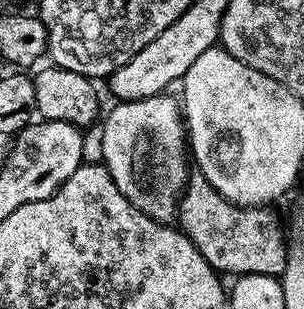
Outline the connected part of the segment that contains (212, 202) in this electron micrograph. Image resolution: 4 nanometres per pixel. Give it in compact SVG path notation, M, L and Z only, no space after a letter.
M193 174L181 193L176 219L185 237L203 254L214 272L233 272L237 276L267 274L280 278L287 262L287 232L283 220L273 210L269 206L240 208L216 192L207 178Z

